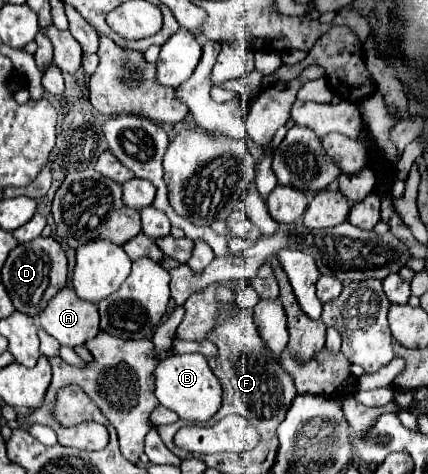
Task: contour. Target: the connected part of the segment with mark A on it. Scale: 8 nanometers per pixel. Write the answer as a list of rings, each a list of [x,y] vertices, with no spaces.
[[[62,288],[40,314],[40,326],[62,346],[82,346],[100,332],[98,306],[80,300],[72,288]]]

